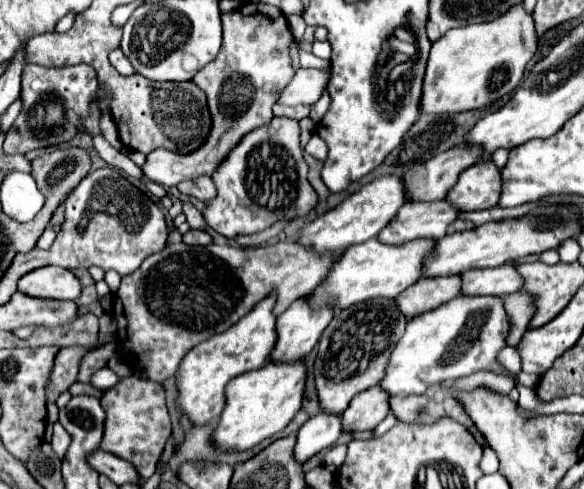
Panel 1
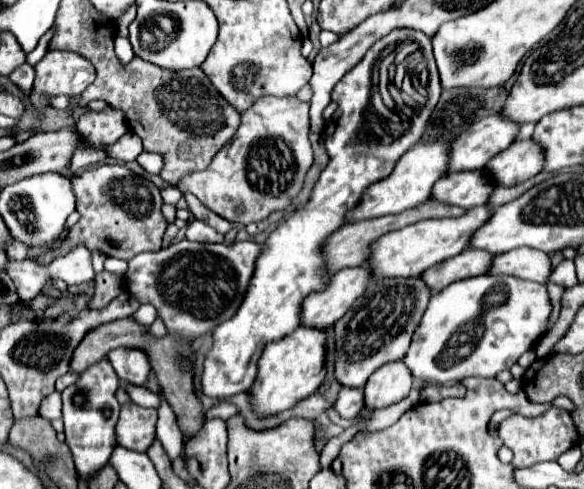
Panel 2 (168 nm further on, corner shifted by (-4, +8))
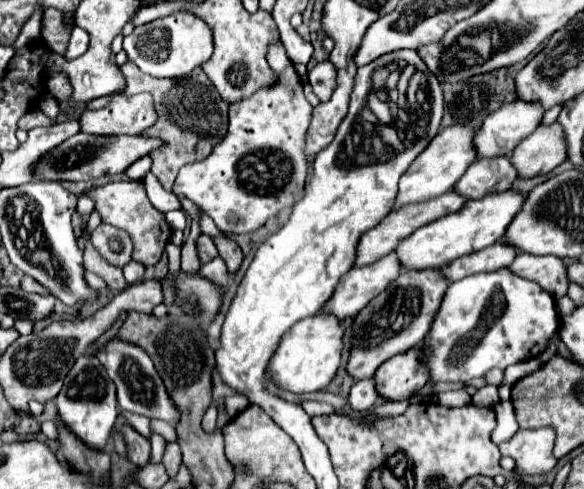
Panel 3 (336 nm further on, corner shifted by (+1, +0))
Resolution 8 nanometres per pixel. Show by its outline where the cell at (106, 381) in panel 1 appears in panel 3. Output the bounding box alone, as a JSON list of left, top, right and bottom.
[151,419,175,441]

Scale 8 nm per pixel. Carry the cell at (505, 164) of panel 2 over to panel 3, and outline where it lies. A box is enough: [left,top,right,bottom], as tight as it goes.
[509,123,565,177]

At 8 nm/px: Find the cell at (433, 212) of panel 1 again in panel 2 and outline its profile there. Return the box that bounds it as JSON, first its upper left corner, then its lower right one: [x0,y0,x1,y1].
[432,169,494,209]

